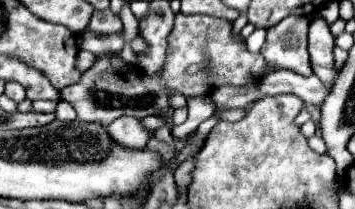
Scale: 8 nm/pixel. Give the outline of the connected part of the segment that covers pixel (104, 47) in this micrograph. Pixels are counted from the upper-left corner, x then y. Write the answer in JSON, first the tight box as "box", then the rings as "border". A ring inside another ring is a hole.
{"box":[79,32,123,56],"border":[[[81,32],[79,36],[79,48],[89,50],[95,56],[101,52],[115,52],[119,54],[123,48],[123,32],[115,36],[91,36],[91,32]]]}

